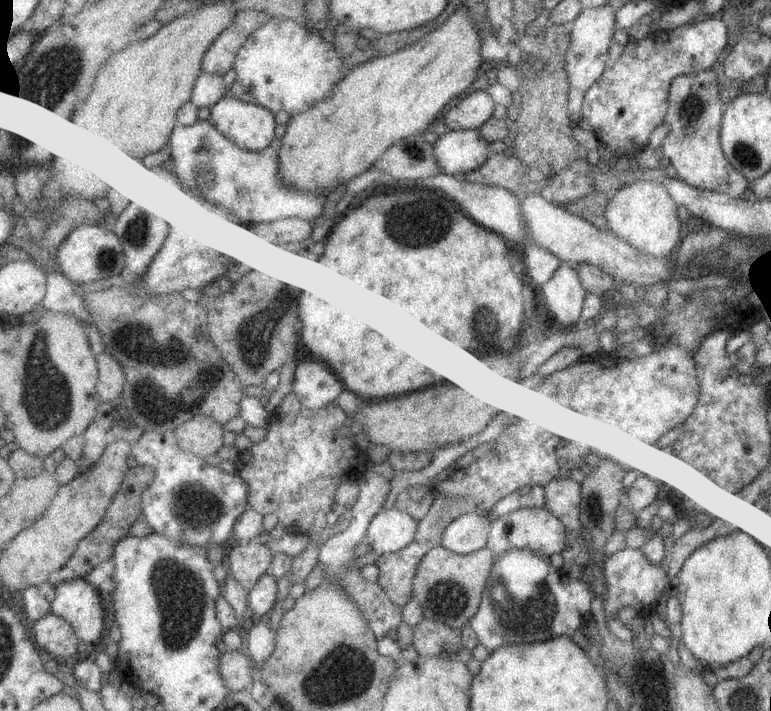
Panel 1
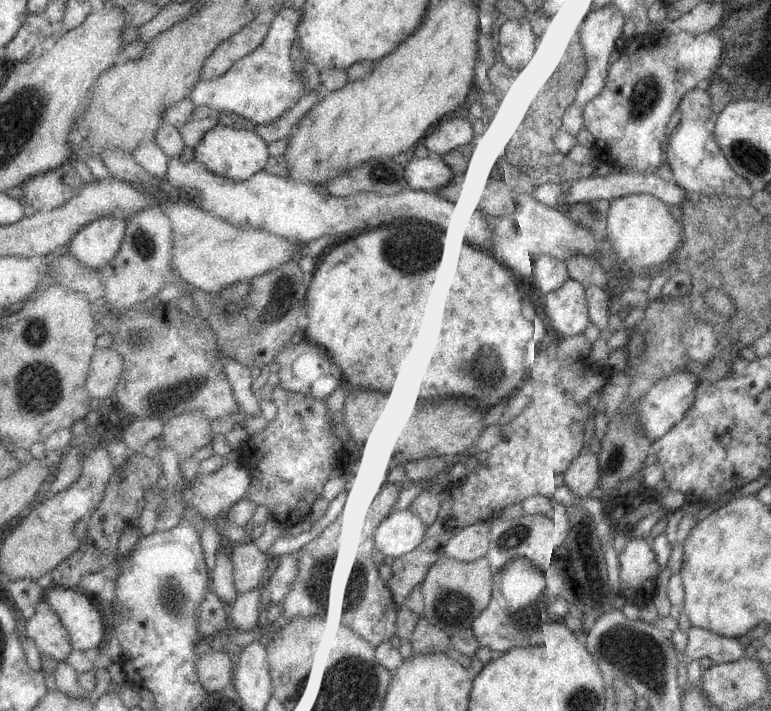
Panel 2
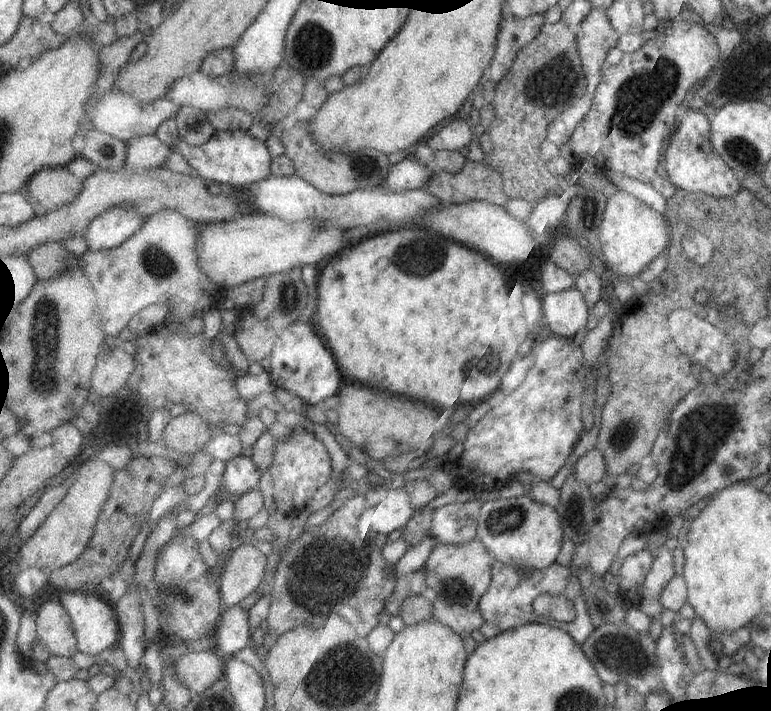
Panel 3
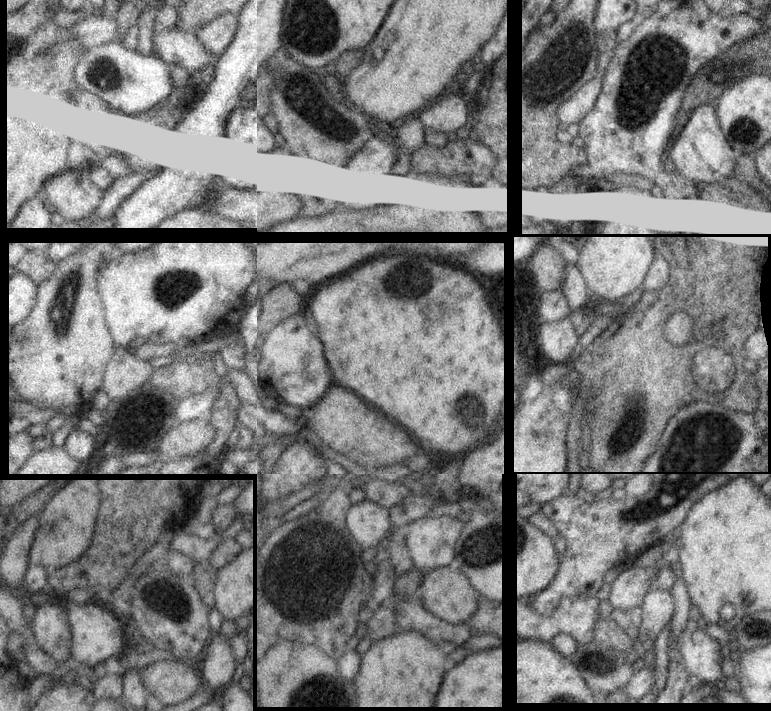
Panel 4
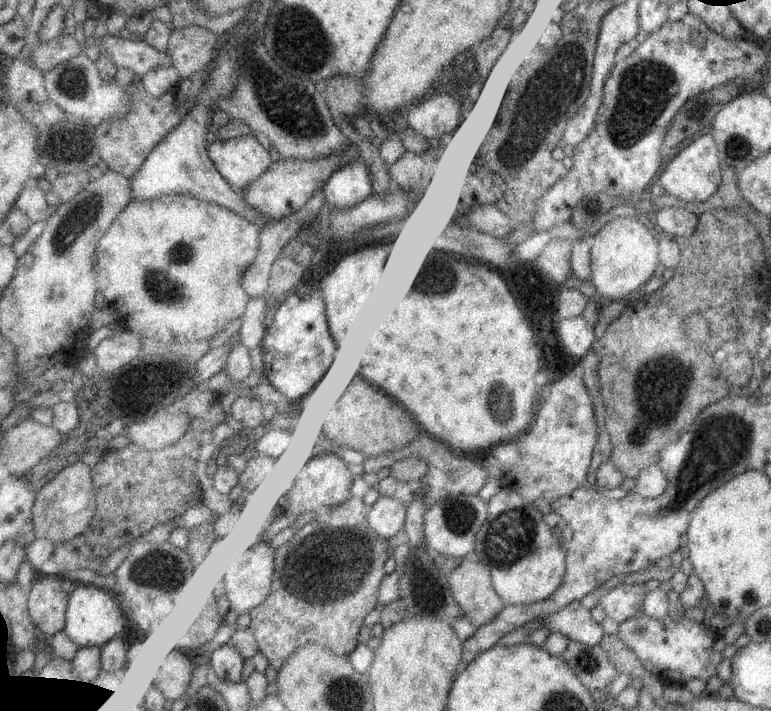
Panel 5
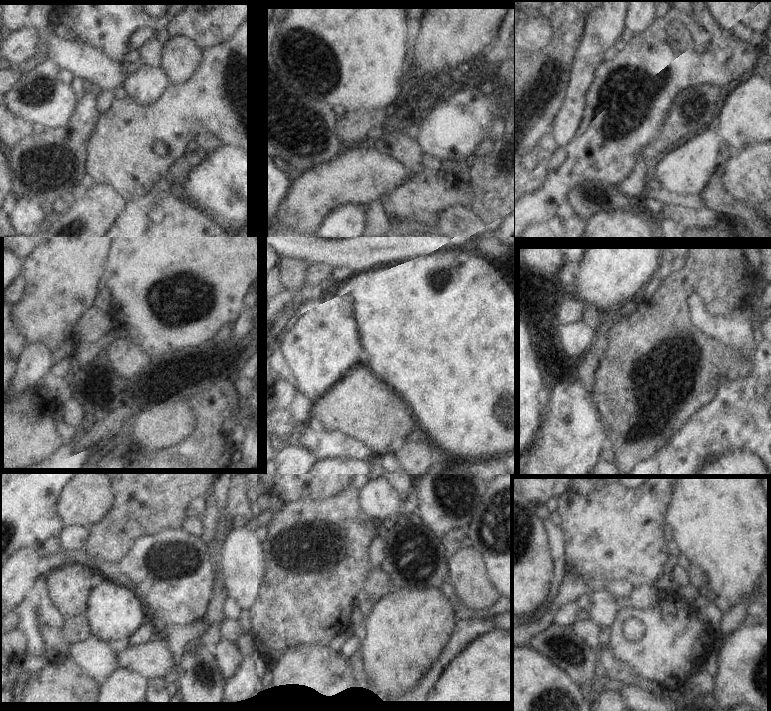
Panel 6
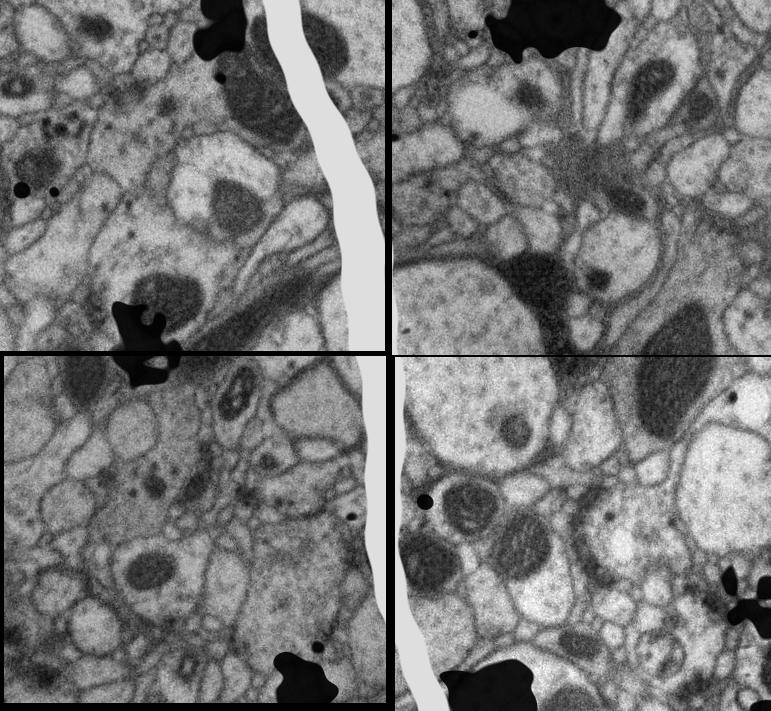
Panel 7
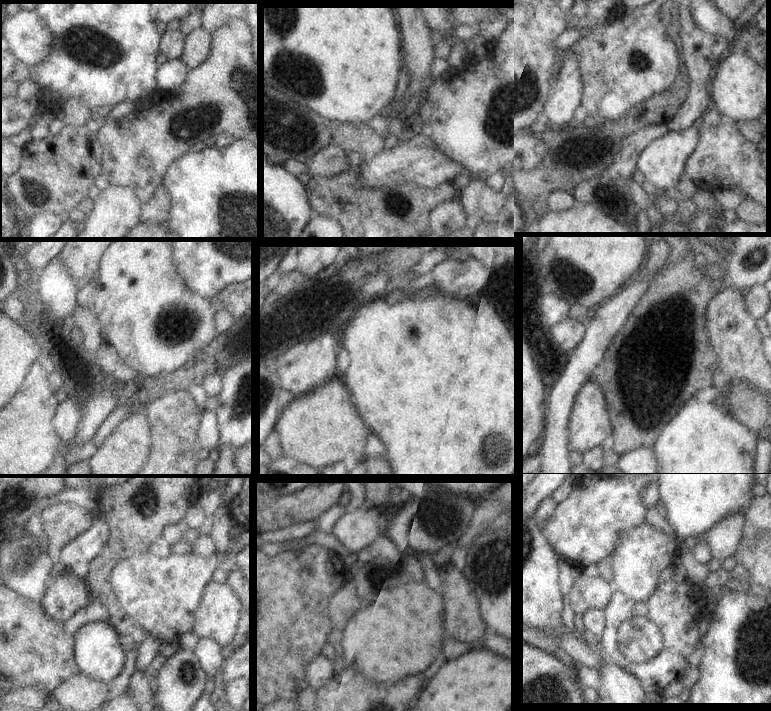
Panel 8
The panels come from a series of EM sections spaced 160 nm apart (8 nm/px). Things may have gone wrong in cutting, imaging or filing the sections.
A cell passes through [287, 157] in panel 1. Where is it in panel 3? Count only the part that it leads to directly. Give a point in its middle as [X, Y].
[421, 77]

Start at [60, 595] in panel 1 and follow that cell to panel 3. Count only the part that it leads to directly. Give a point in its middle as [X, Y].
[97, 624]

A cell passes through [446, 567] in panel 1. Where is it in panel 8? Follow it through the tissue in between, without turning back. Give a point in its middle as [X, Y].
[462, 621]

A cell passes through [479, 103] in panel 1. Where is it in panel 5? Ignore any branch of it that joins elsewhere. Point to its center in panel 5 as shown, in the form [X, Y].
[435, 116]

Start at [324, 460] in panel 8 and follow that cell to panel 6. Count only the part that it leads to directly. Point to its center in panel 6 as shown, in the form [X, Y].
[359, 405]

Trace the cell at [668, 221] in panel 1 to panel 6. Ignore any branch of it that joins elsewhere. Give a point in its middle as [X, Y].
[623, 256]

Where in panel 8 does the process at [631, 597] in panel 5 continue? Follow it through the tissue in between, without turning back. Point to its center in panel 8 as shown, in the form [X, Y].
[587, 592]

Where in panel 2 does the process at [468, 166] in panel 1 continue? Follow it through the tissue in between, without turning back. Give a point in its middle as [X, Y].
[430, 175]

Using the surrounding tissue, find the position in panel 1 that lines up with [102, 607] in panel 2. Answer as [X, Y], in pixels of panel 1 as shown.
[110, 603]

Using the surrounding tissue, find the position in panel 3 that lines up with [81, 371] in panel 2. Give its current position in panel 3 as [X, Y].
[88, 372]

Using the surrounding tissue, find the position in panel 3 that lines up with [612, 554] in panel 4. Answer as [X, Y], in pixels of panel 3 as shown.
[616, 541]

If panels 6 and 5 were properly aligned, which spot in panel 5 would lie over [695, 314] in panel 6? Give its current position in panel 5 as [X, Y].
[689, 313]

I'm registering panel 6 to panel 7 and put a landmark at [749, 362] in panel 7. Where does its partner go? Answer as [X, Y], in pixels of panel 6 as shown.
[736, 370]

